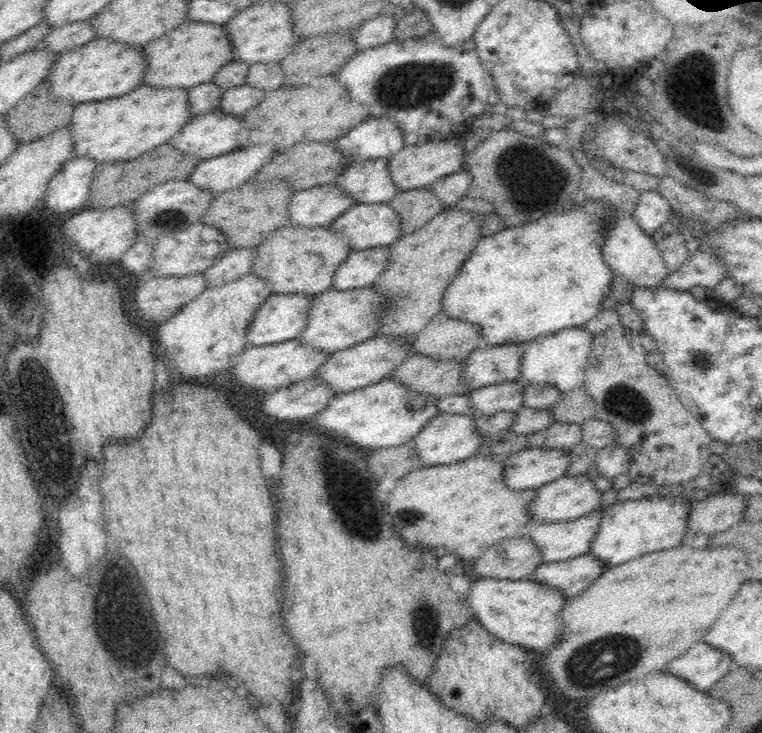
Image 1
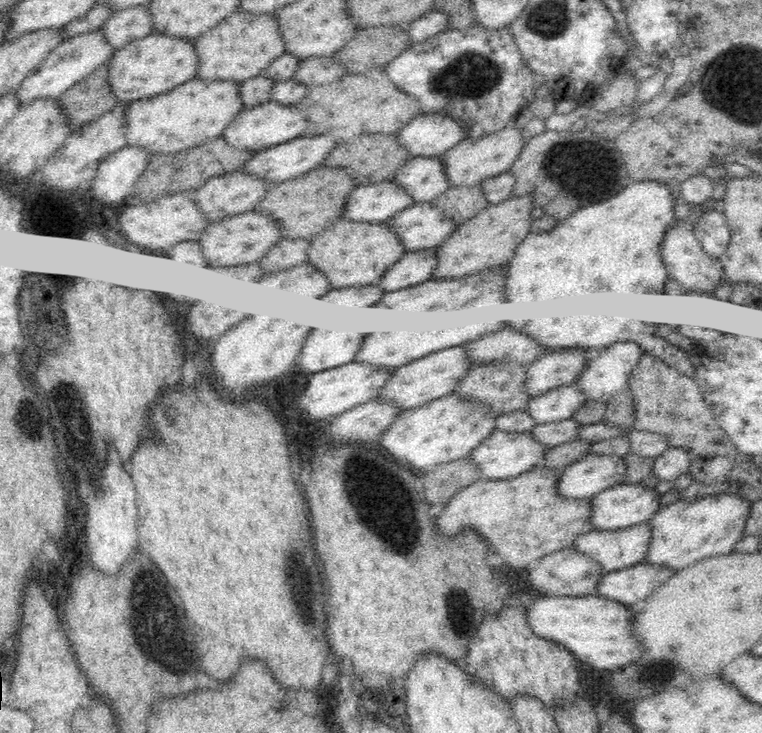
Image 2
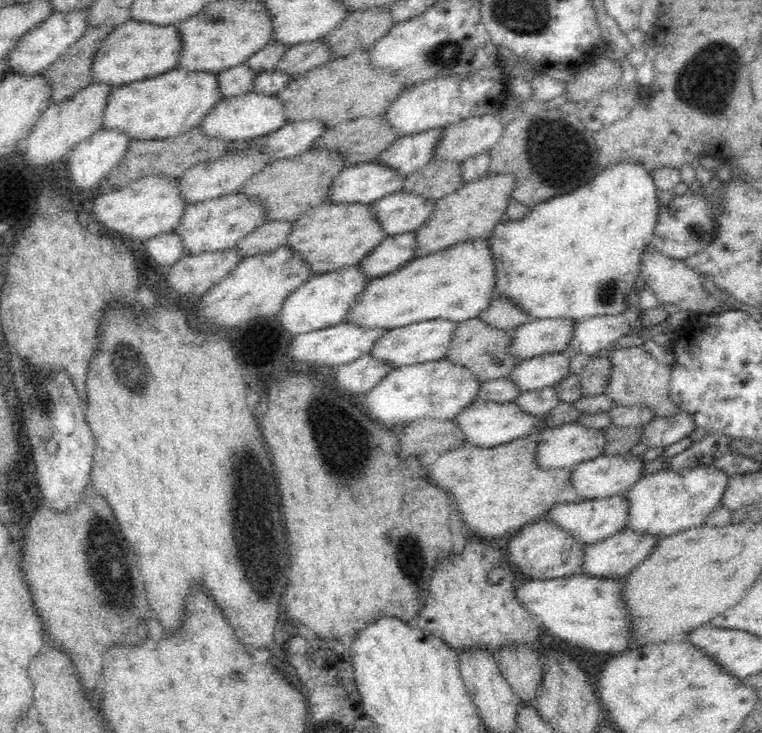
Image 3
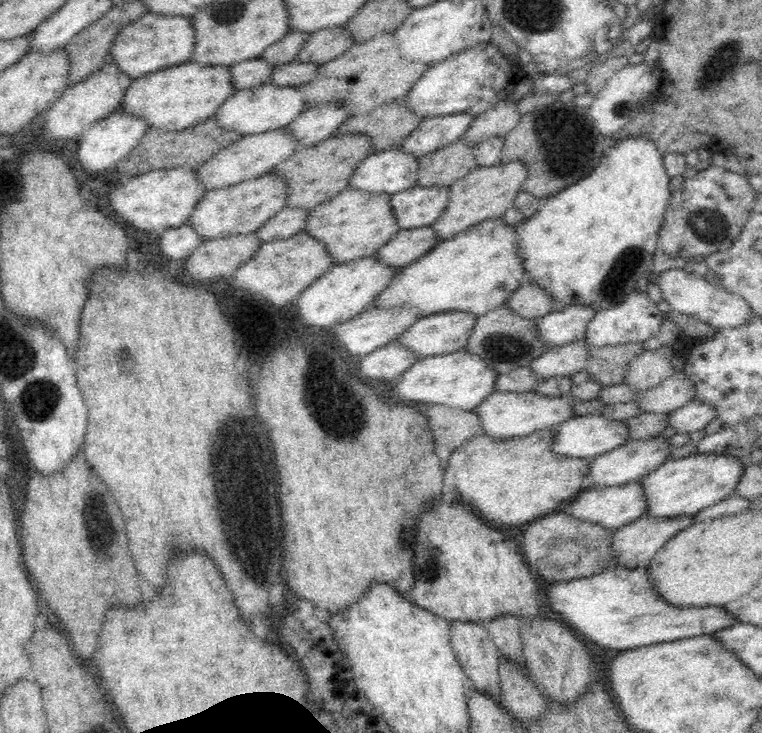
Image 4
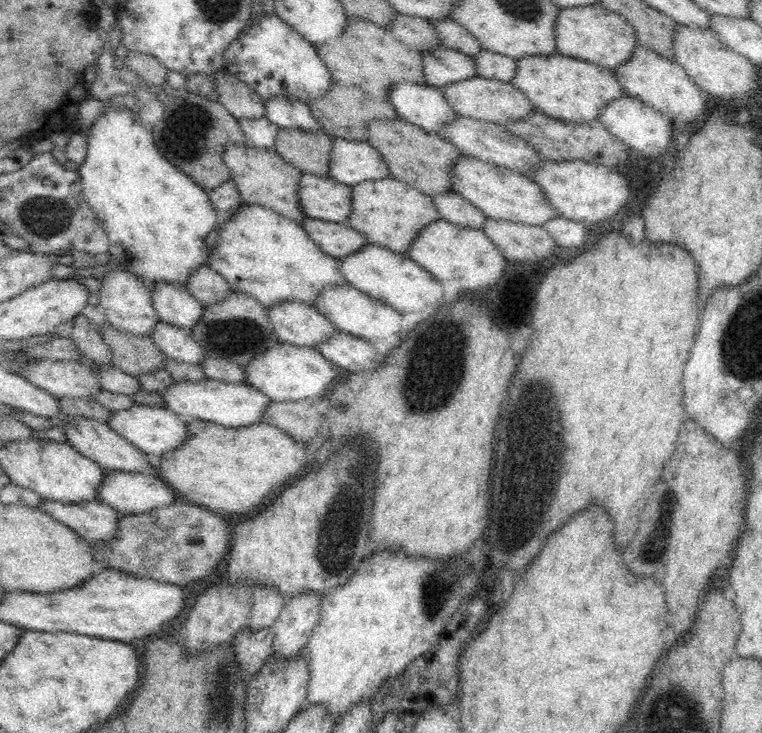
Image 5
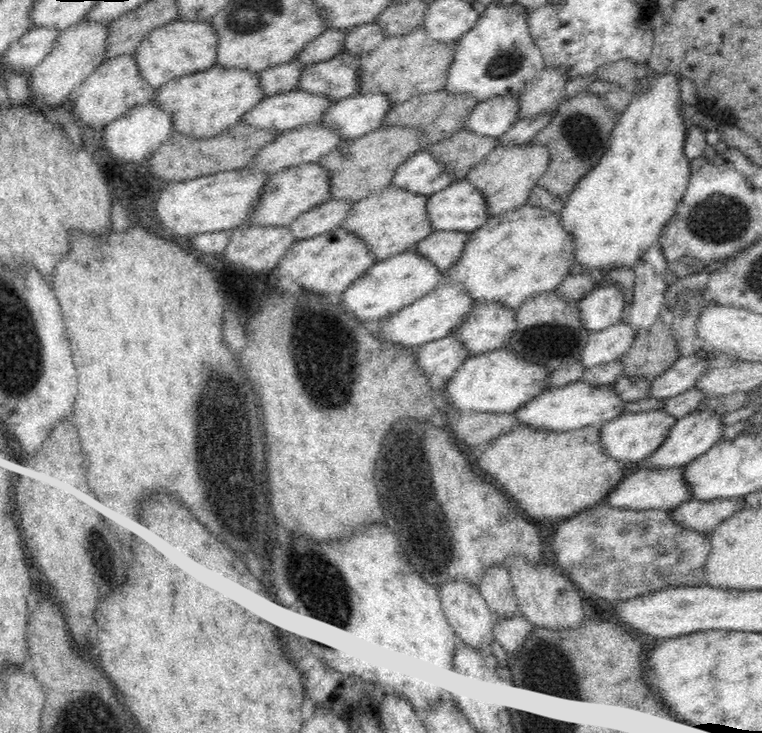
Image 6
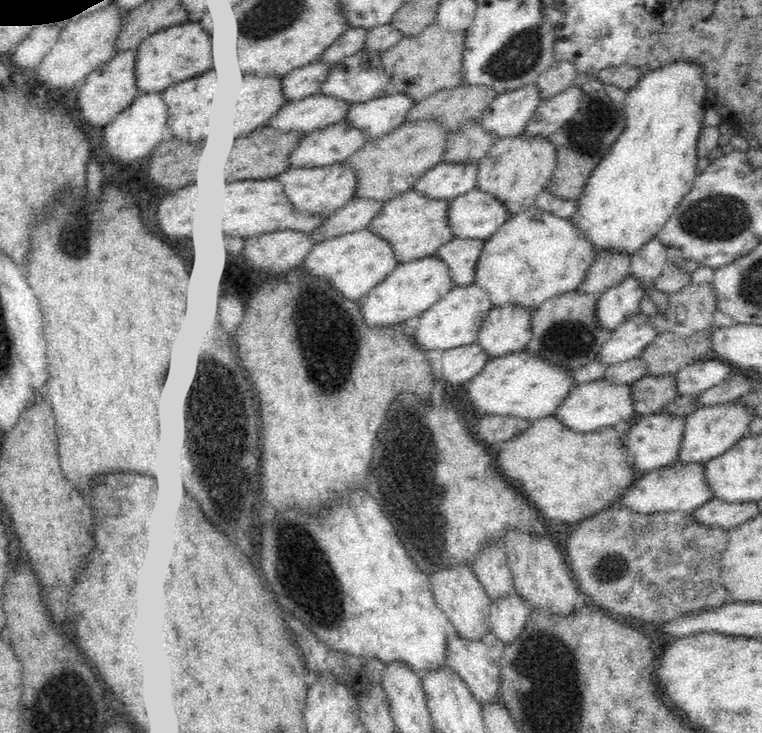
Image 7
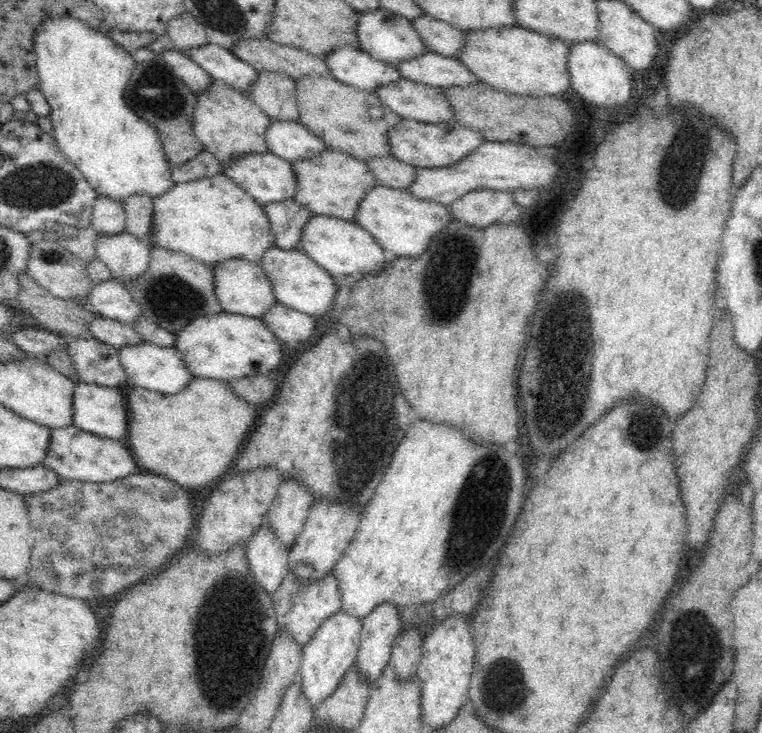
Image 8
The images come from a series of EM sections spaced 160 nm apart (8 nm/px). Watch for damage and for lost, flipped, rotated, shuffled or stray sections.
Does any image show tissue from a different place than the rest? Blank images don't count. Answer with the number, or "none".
none

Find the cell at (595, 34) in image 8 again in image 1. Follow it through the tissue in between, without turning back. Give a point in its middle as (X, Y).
(100, 70)

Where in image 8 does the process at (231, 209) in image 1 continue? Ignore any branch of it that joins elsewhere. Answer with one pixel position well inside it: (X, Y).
(345, 118)

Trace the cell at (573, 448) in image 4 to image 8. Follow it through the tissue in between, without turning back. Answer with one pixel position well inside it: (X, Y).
(101, 410)

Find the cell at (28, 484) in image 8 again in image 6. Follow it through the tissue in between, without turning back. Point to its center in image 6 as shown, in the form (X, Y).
(698, 517)

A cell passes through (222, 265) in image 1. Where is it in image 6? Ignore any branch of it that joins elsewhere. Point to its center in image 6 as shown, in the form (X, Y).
(329, 216)

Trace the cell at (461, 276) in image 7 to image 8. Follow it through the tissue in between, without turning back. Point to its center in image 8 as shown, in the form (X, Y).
(286, 218)

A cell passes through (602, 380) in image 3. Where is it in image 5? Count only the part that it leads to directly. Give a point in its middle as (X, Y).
(133, 354)

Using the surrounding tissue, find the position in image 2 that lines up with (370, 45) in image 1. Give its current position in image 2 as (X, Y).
(404, 51)

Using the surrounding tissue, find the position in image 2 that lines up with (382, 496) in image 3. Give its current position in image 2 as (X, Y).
(420, 523)

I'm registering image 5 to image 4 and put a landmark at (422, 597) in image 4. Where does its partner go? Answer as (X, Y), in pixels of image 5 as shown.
(339, 597)

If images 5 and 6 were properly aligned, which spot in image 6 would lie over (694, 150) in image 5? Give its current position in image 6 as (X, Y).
(67, 174)

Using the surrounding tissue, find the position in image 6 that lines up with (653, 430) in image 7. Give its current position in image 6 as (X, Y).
(651, 419)

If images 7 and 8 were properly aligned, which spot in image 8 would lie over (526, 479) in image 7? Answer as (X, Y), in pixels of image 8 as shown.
(244, 450)

